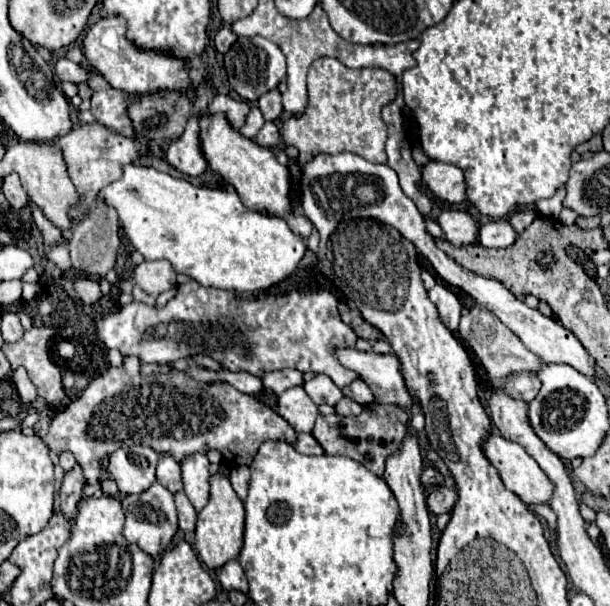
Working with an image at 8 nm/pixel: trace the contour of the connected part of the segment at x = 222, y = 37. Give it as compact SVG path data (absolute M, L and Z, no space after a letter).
M223 26L223 28L215 34L215 48L217 48L221 54L225 54L225 52L233 46L235 40L237 40L237 36L233 34L233 30L231 30L229 26Z

